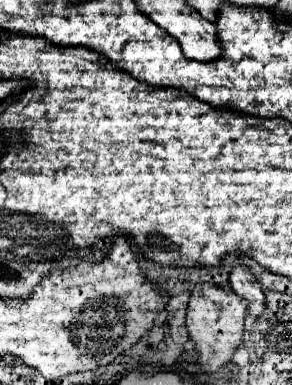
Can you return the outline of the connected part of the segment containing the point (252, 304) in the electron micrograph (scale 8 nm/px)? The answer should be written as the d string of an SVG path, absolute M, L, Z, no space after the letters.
M234 265L230 271L230 287L236 295L248 301L248 313L252 317L258 317L266 309L266 297L262 293L260 283L256 277L252 277L252 271L246 265Z

